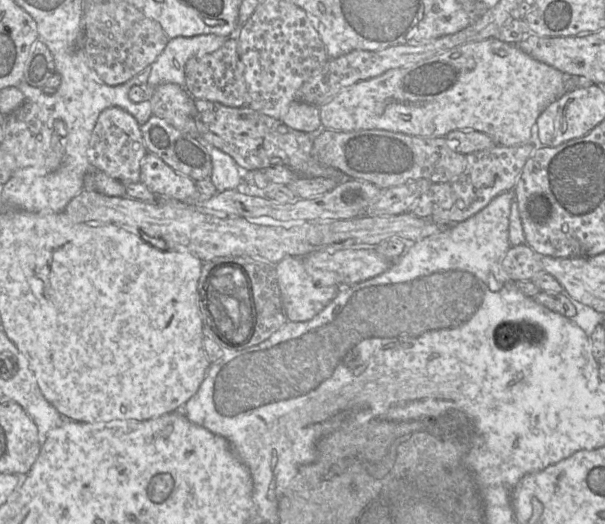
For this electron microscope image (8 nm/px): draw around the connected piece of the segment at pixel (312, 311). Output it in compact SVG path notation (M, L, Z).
M285 257L275 265L277 282L281 292L281 301L288 321L304 322L315 317L337 295L340 287L316 284L306 271L302 258Z

